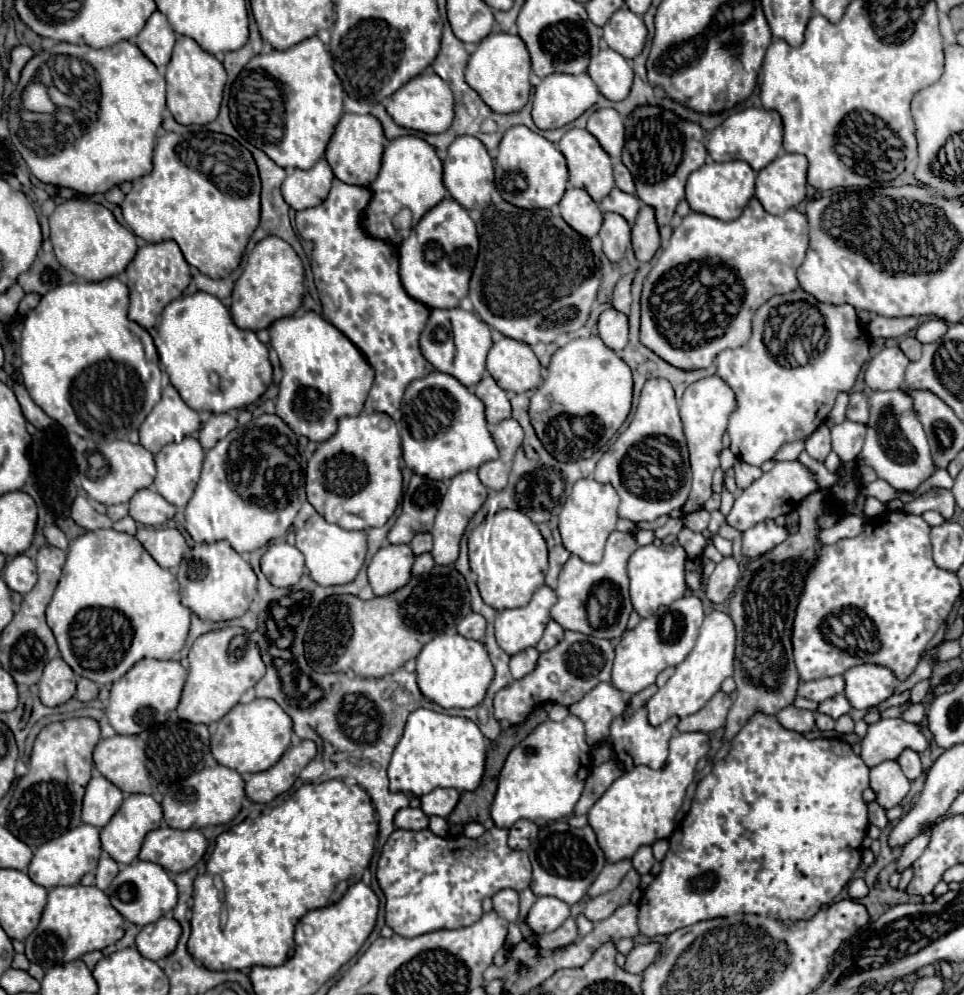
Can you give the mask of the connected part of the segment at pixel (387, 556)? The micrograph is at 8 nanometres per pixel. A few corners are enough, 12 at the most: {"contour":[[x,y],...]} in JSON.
{"contour":[[409,544],[381,546],[367,566],[375,596],[409,582]]}

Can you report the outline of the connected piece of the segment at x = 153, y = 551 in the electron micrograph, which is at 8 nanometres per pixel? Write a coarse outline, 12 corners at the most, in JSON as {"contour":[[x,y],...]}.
{"contour":[[141,528],[137,540],[165,568],[177,568],[187,542],[177,528]]}

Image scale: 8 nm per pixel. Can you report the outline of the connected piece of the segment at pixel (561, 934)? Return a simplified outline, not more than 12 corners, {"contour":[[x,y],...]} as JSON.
{"contour":[[573,918],[549,934],[539,934],[541,948],[561,948],[577,938],[579,930]]}

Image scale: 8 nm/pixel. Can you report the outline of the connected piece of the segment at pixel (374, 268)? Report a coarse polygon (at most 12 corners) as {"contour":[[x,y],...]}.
{"contour":[[335,178],[297,212],[325,318],[375,368],[365,412],[395,416],[431,310],[397,246],[365,232],[367,186]]}

